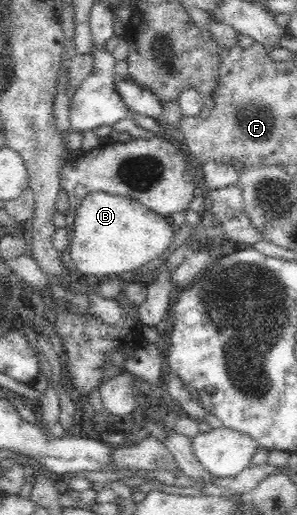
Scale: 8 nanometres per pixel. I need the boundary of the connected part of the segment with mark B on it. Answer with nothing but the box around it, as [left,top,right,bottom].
[68,193,176,281]

